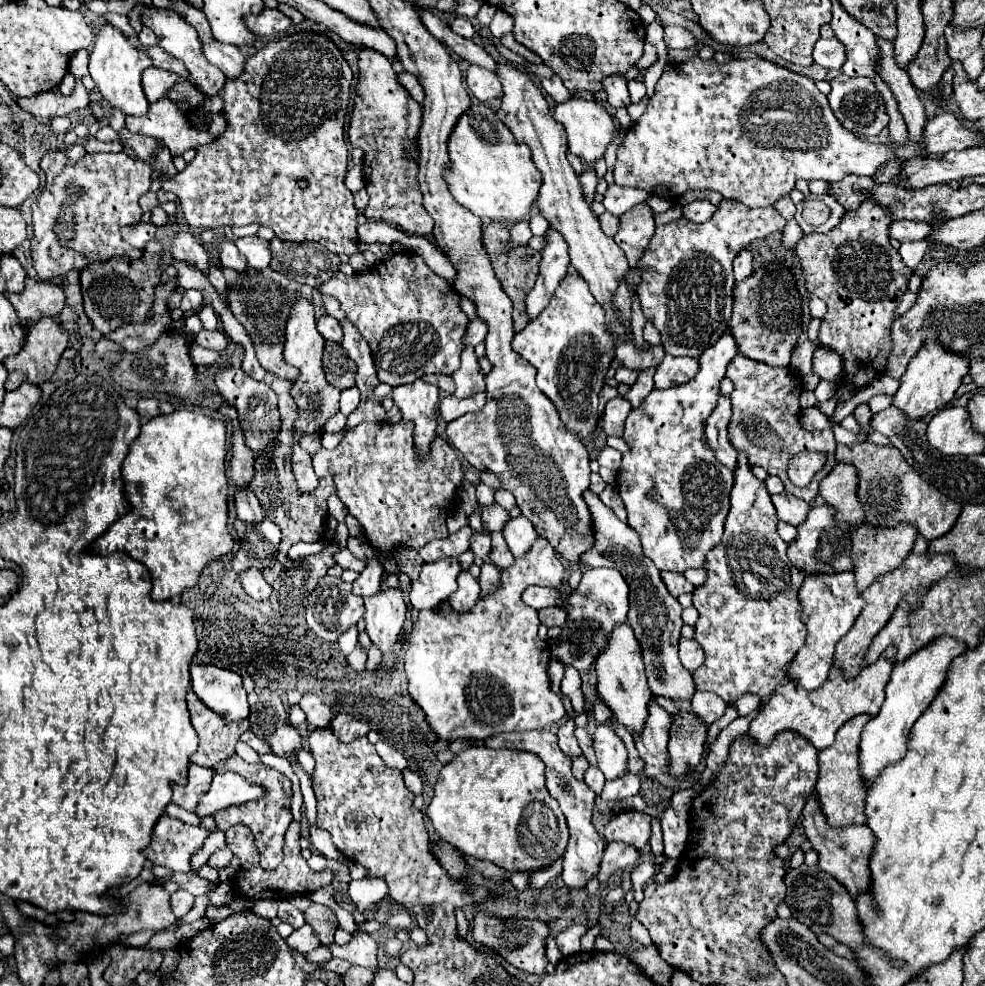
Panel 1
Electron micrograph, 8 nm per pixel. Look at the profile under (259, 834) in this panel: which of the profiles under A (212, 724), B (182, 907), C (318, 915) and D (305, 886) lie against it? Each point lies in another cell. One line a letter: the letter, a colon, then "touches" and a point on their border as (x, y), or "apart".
A: touches (224, 760)
B: apart
C: apart
D: touches (258, 852)

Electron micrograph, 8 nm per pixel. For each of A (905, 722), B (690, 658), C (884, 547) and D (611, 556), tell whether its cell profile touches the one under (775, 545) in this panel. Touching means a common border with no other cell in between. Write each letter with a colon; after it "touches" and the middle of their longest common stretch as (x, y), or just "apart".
A: apart
B: touches (703, 652)
C: apart
D: touches (693, 681)

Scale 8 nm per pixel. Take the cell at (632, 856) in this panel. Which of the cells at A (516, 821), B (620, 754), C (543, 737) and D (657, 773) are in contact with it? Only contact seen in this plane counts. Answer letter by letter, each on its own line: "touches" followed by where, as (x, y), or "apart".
A: apart
B: apart
C: touches (601, 858)
D: apart

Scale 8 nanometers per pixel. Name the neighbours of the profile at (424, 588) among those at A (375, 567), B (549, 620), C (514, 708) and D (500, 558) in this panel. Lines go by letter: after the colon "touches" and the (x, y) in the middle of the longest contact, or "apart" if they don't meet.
A: apart
B: apart
C: touches (433, 608)
D: apart

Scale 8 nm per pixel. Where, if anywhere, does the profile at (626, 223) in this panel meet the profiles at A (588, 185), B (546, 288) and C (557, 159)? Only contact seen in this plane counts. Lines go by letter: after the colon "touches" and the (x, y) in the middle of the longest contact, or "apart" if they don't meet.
A: apart
B: apart
C: touches (622, 251)

